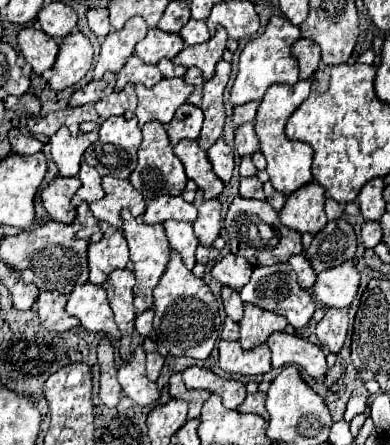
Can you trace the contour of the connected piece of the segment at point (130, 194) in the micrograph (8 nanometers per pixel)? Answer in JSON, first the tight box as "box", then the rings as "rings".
{"box":[89,176,145,228],"rings":[[[105,176],[103,178],[103,190],[105,190],[105,196],[89,206],[91,214],[97,220],[103,220],[113,228],[121,228],[121,216],[119,216],[121,208],[129,208],[135,218],[145,212],[145,200],[131,186],[129,180]]]}

